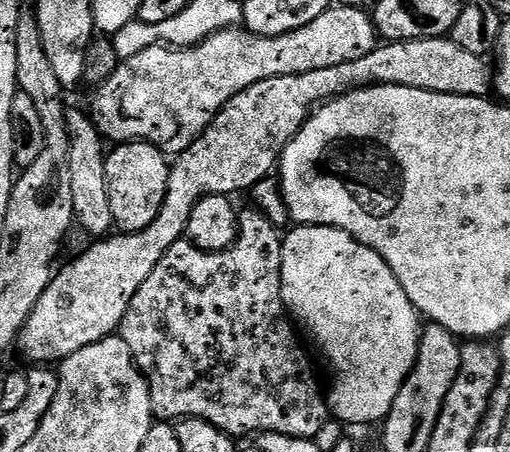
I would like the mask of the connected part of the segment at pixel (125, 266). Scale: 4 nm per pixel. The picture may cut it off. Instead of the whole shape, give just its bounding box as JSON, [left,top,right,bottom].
[16,36,492,364]

